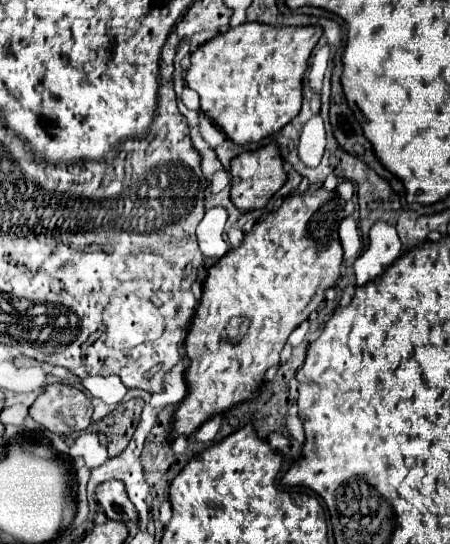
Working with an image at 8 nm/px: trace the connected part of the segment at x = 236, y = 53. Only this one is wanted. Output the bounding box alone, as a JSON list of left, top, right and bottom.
[187,22,323,144]

